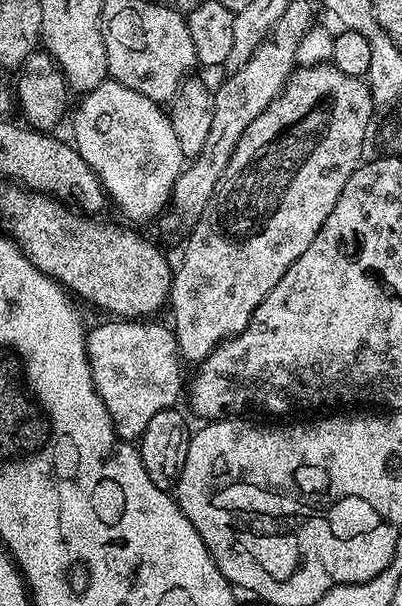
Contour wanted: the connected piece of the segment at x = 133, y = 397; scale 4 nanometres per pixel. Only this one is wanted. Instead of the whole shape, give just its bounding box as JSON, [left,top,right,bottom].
[85,320,183,440]

